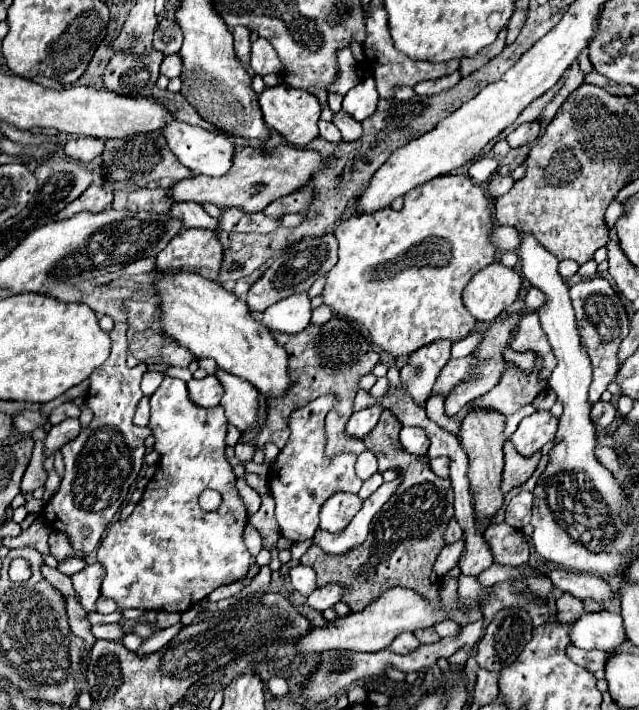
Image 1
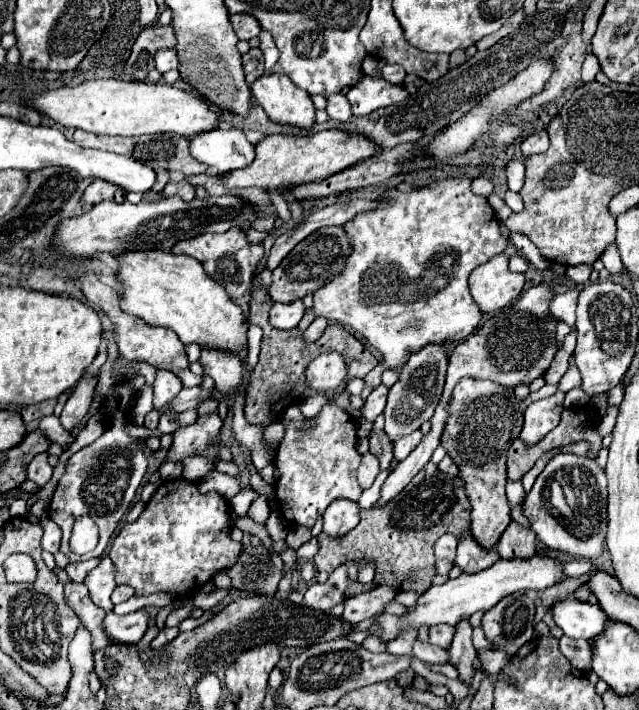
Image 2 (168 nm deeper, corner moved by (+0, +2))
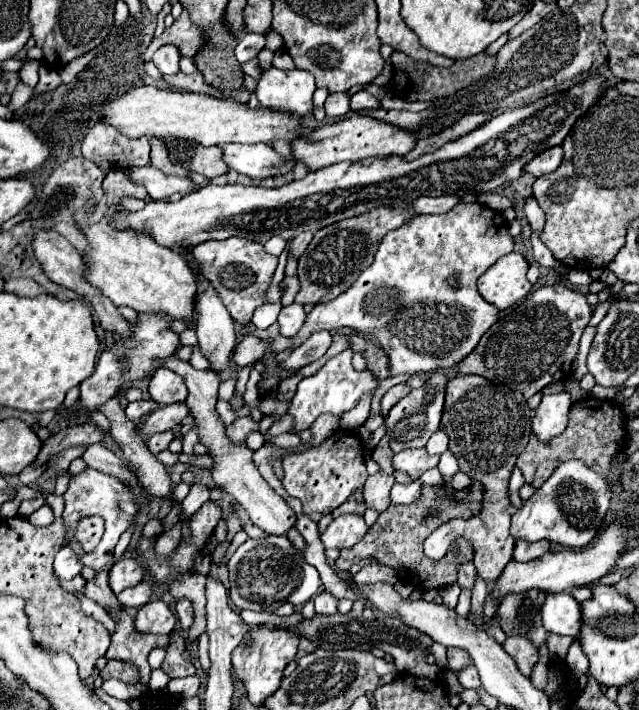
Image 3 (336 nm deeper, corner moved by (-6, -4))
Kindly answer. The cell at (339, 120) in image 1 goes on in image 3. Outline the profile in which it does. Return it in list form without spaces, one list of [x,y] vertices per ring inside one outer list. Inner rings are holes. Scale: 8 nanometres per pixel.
[[[338,92],[338,94],[330,94],[326,98],[326,116],[338,118],[338,116],[346,116],[350,112],[350,96],[346,92]]]

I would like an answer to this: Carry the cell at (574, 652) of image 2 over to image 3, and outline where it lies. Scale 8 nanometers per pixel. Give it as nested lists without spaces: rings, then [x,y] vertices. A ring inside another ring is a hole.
[[[578,640],[572,642],[570,650],[568,650],[568,656],[566,656],[566,664],[572,672],[578,672],[578,674],[588,674],[588,658],[586,654],[582,652],[582,646]]]

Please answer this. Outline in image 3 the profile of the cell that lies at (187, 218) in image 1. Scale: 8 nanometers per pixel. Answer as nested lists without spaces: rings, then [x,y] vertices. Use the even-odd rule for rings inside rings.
[[[154,138],[154,140],[150,140],[150,144],[152,144],[152,152],[150,152],[150,164],[152,164],[152,166],[160,168],[164,174],[170,174],[170,176],[184,176],[184,178],[190,176],[182,166],[174,166],[174,164],[168,160],[168,152],[166,152],[162,140]]]

